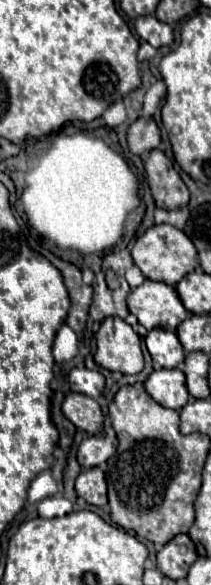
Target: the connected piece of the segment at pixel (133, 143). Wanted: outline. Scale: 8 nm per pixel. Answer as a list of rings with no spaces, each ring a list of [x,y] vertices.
[[[136,119],[126,133],[126,141],[128,141],[128,149],[134,155],[142,155],[148,153],[152,149],[156,149],[160,145],[160,131],[154,123],[154,119]]]

